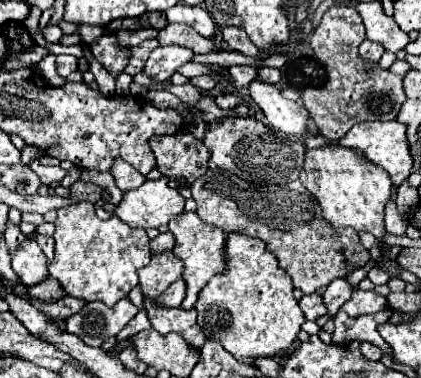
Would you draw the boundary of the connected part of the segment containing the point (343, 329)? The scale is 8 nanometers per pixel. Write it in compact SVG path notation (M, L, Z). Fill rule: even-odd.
M387 307L378 313L360 315L356 319L350 319L344 311L338 311L334 315L334 333L332 343L334 345L348 345L350 341L370 341L374 345L382 345L382 351L386 351L386 341L378 333L378 325L386 323L394 310Z

